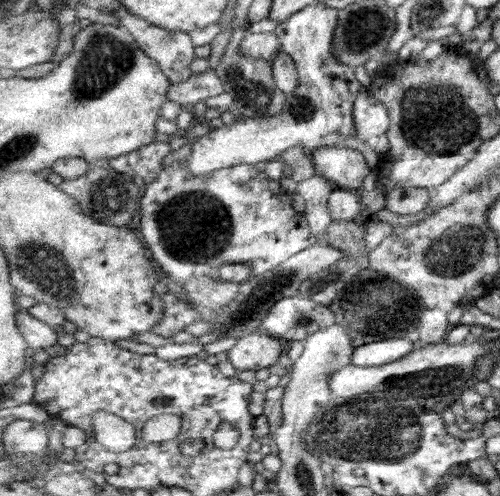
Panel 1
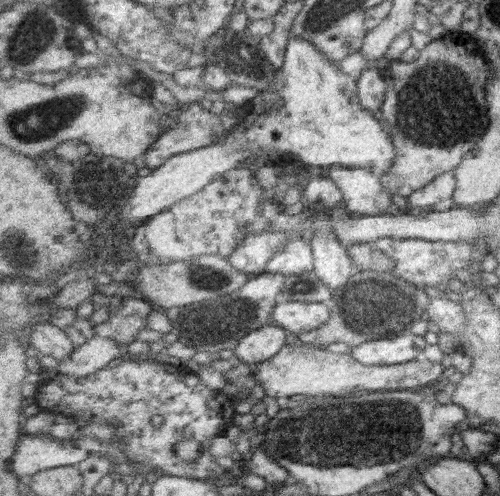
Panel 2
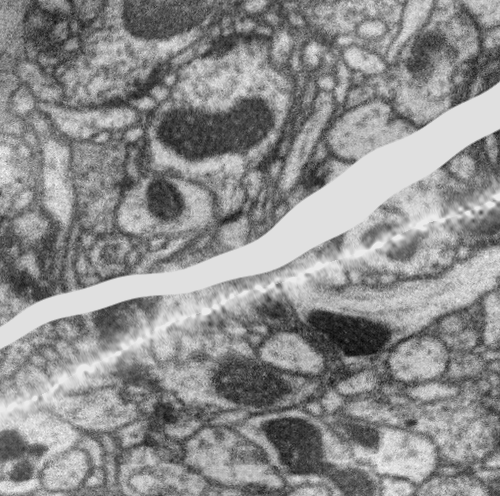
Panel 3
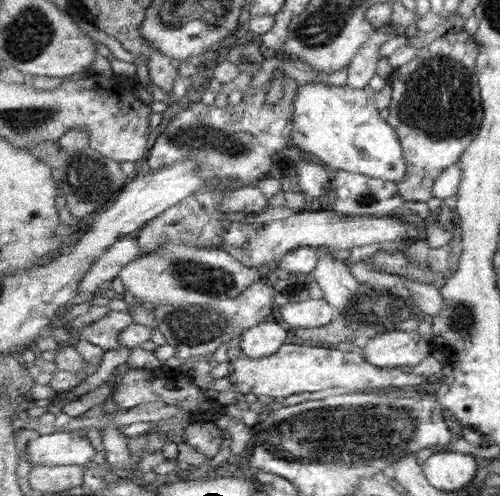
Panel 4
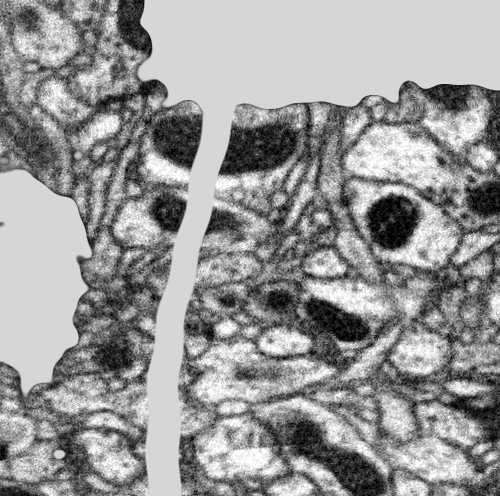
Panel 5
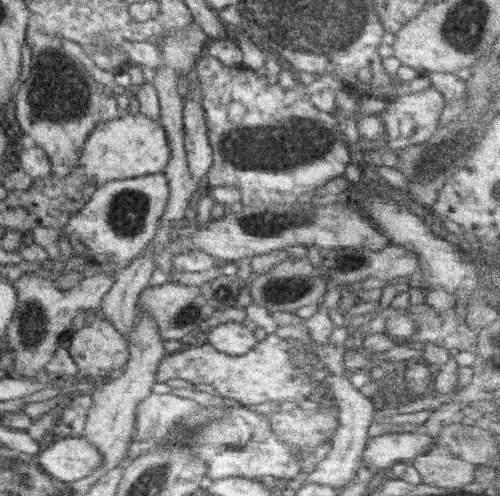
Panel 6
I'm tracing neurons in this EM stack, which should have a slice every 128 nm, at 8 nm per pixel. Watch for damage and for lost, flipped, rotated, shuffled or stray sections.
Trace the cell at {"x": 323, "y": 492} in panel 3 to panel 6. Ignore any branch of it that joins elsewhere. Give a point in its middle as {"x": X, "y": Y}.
{"x": 242, "y": 491}

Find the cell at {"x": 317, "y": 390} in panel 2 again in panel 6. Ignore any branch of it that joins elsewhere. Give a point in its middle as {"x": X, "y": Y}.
{"x": 263, "y": 375}

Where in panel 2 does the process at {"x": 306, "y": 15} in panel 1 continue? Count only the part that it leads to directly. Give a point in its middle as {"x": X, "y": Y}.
{"x": 314, "y": 111}

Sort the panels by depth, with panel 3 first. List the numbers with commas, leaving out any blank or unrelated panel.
3, 5, 6, 4, 2, 1

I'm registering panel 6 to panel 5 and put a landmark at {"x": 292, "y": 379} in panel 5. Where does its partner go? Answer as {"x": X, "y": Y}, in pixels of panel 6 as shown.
{"x": 220, "y": 376}

